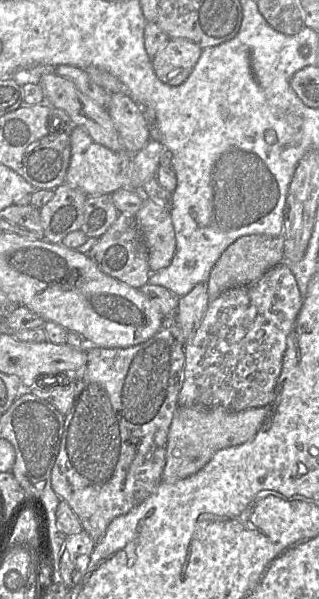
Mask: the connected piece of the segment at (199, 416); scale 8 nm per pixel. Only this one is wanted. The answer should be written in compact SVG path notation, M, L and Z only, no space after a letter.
M178 406L167 438L163 482L173 483L195 475L217 452L250 441L264 423L268 408L264 406L235 412L221 407Z

